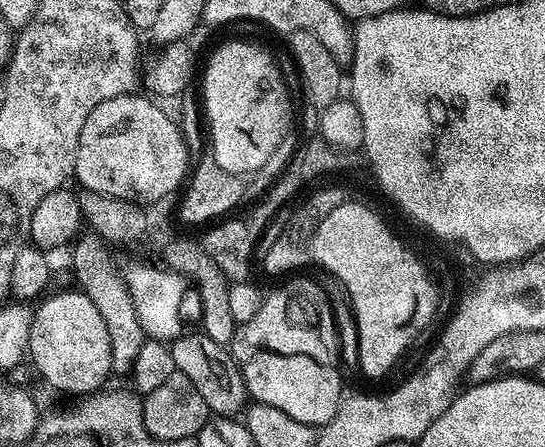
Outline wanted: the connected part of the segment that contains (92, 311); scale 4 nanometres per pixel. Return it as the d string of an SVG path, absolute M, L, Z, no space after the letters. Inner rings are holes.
M73 289L63 294L51 293L37 303L38 307L33 307L28 358L33 369L39 375L42 373L48 385L66 394L90 396L101 391L106 377L111 377L112 344L108 344L108 328L104 328L104 320L100 312L96 312L96 304L92 304L81 289Z

